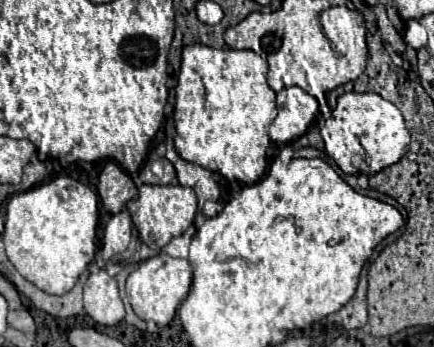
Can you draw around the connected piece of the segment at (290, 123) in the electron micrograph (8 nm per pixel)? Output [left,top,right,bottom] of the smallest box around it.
[270,86,318,144]

